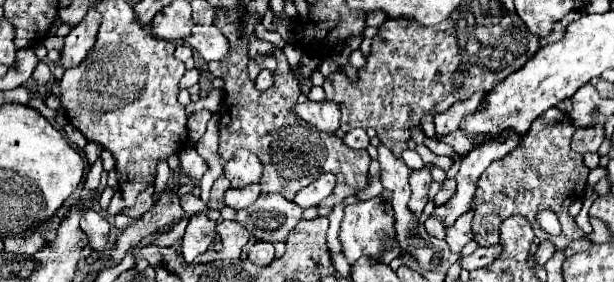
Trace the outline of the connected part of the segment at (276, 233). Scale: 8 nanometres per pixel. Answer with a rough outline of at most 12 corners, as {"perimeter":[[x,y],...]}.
{"perimeter":[[261,194],[235,220],[261,242],[281,242],[303,208]]}

